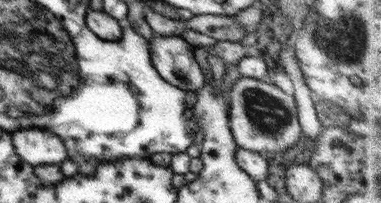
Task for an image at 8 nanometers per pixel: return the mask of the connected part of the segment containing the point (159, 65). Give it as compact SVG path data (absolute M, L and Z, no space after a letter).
M154 33L149 52L155 70L172 86L198 92L205 86L203 69L198 65L193 46L181 36L160 36Z

